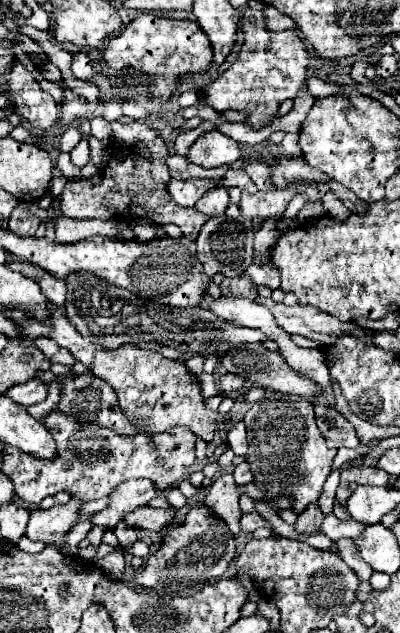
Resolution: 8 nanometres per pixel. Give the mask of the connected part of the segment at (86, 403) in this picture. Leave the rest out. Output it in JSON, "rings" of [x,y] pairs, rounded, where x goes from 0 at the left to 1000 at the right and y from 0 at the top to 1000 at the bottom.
{"rings":[[[125,585],[120,588],[100,588],[95,597],[115,607],[135,603],[135,600],[155,600],[155,632],[145,638],[145,648],[160,651],[175,660],[190,660],[200,667],[225,667],[225,670],[245,670],[245,673],[265,673],[280,676],[300,686],[325,686],[340,682],[340,676],[325,670],[325,664],[310,657],[305,645],[295,641],[290,632],[290,619],[275,613],[270,603],[260,603],[255,597],[240,597],[230,591],[205,591],[205,594],[170,594],[170,597],[150,597],[135,594]]]}

